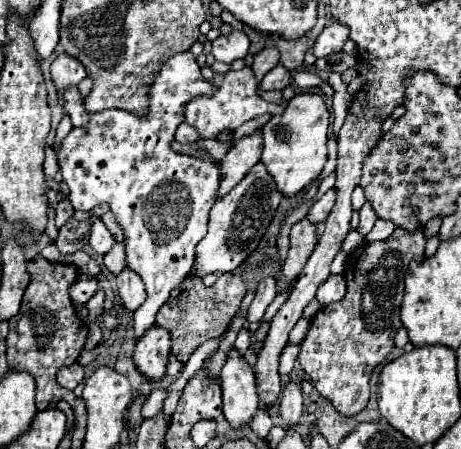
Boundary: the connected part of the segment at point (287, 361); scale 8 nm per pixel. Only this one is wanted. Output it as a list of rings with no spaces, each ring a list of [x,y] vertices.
[[[287,345],[281,353],[281,363],[279,363],[279,373],[289,375],[293,371],[293,365],[299,355],[299,345]]]

